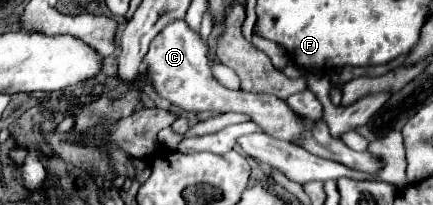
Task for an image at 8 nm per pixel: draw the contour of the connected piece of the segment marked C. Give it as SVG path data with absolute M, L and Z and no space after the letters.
M177 19L173 23L169 23L167 27L163 27L163 31L151 41L151 47L149 47L149 53L145 55L145 65L153 77L153 87L159 91L161 97L169 99L173 105L179 105L181 109L187 109L187 111L219 111L219 113L225 113L225 111L237 111L237 113L247 113L251 115L251 119L271 137L277 137L277 139L283 139L283 141L289 141L289 143L295 143L303 149L307 149L309 153L317 155L317 157L323 157L323 159L331 159L331 161L337 161L337 163L343 163L347 167L353 167L357 171L365 171L365 173L371 173L375 175L379 171L379 161L373 159L367 151L363 153L357 153L353 149L349 149L341 139L333 139L329 135L329 129L325 127L325 121L323 119L317 119L317 121L311 121L311 119L305 119L301 115L297 115L295 111L291 111L291 107L275 97L275 95L269 95L269 93L251 93L251 91L246 91L250 93L245 93L245 91L231 91L223 85L219 85L213 75L211 75L211 69L209 69L209 61L207 61L207 45L201 37L199 31L193 31L185 19Z

